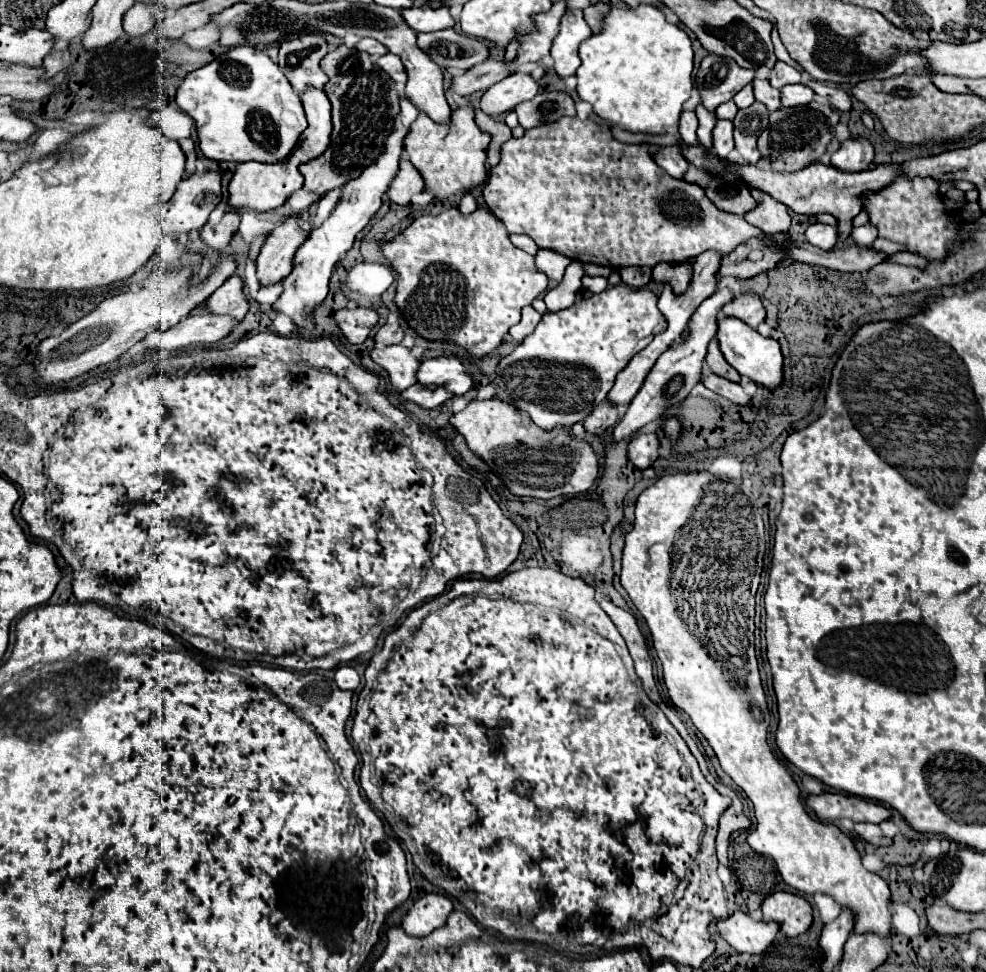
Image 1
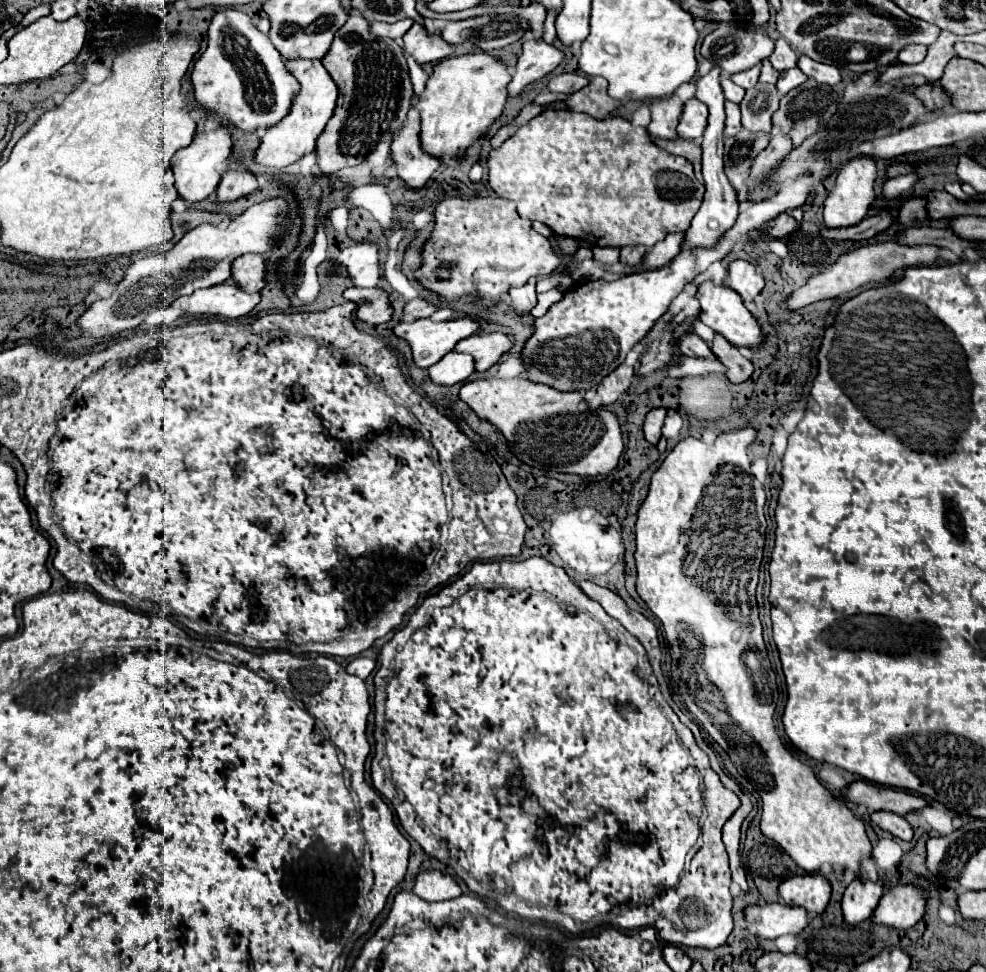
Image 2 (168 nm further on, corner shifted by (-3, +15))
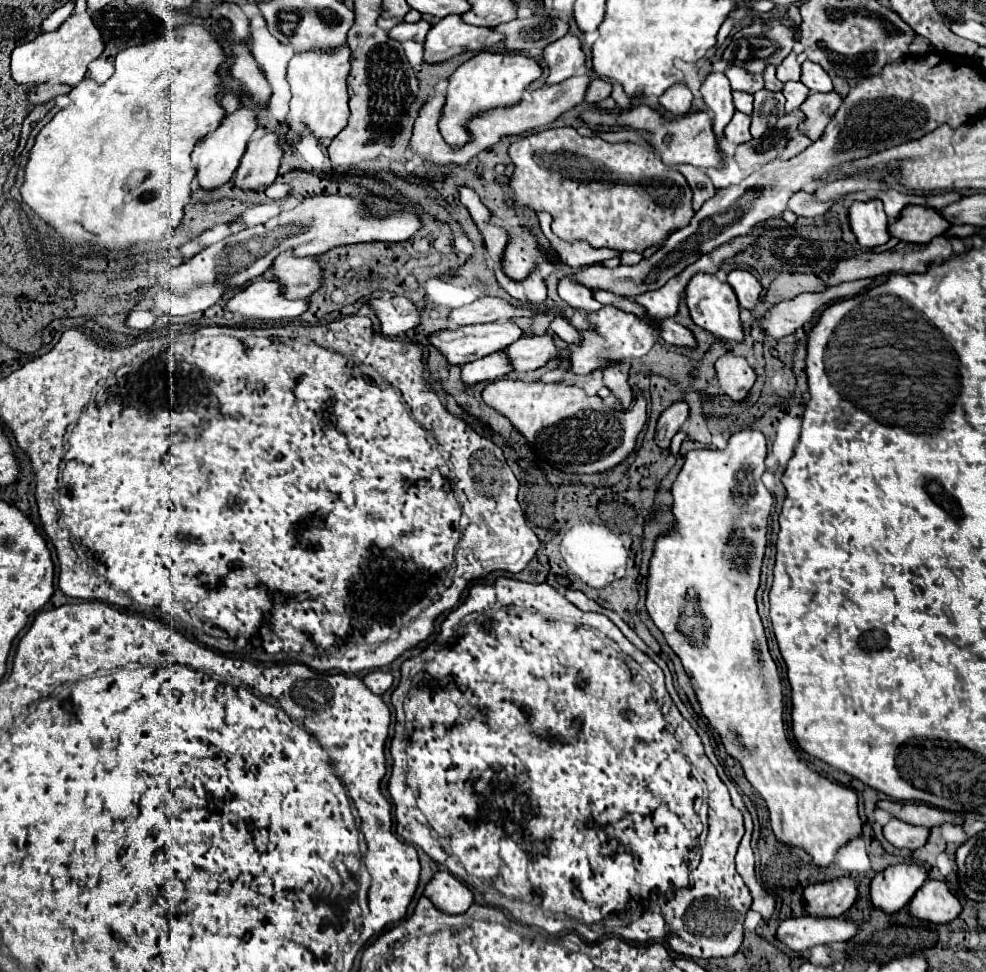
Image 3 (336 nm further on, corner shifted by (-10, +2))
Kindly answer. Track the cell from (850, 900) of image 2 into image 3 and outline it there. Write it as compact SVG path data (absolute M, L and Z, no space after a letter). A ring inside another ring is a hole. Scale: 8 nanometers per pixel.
M897 863L881 871L871 883L871 901L885 913L897 913L929 879L929 869L921 863Z

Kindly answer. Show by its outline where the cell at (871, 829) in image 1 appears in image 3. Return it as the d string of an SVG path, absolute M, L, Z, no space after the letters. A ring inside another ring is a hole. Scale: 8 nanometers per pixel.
M891 819L883 827L883 835L897 849L915 851L915 849L919 849L927 843L929 829L927 827L917 827L917 825L911 825L911 823L903 823L901 819Z

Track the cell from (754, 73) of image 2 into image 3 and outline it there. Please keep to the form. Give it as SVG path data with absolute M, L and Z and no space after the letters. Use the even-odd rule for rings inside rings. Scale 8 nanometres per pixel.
M731 65L731 67L725 69L725 75L727 75L727 79L731 81L731 87L733 87L733 89L747 91L747 93L755 93L755 91L763 89L763 77L761 77L759 73L749 73L749 71L743 69L743 67Z

